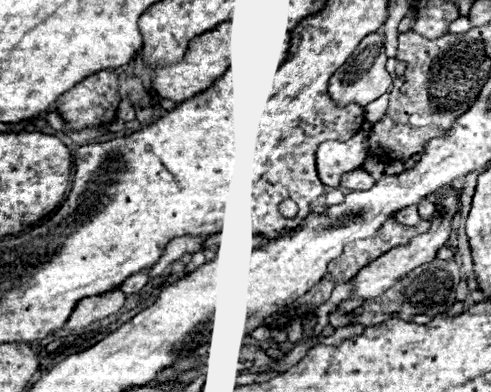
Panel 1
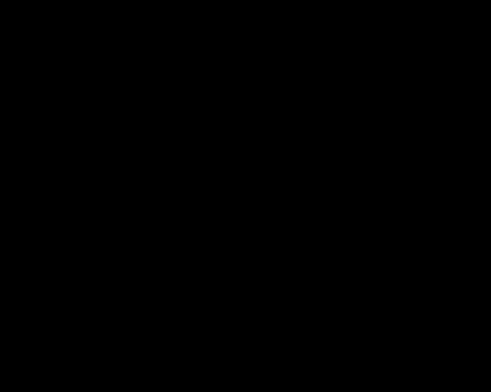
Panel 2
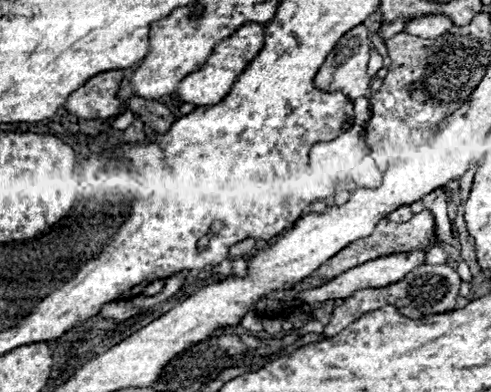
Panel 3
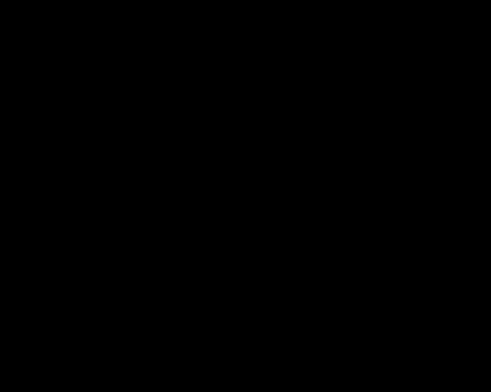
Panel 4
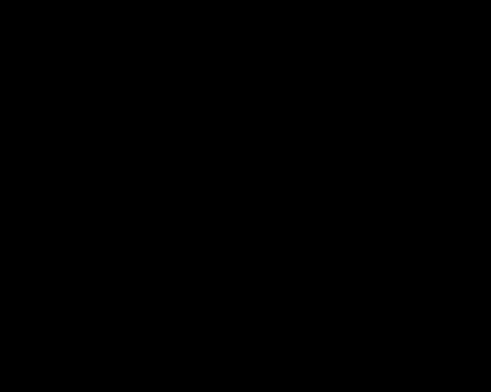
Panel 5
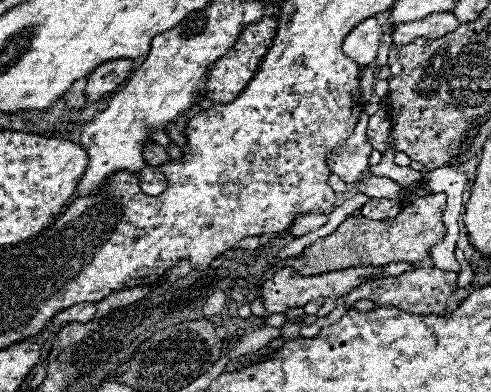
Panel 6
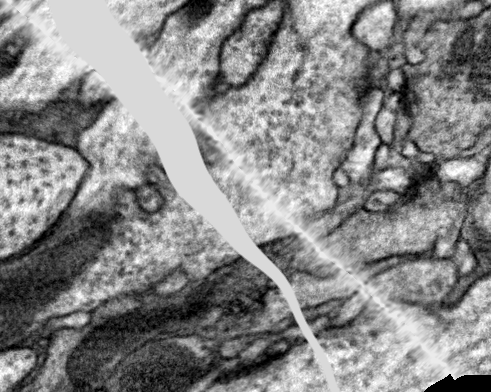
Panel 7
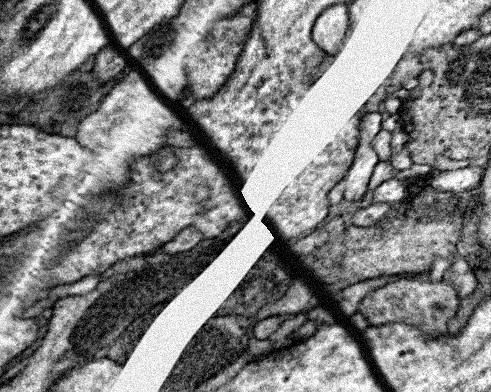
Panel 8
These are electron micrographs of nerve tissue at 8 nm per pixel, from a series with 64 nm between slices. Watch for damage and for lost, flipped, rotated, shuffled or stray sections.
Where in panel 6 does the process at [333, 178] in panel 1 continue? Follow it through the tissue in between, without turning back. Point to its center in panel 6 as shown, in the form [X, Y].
[349, 163]

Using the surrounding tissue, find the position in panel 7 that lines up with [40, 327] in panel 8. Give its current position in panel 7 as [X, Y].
[38, 355]

